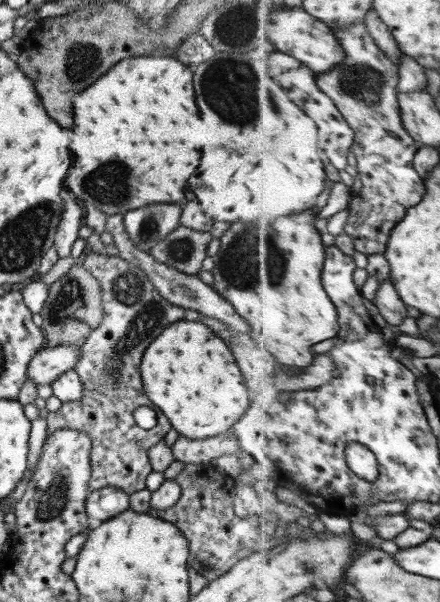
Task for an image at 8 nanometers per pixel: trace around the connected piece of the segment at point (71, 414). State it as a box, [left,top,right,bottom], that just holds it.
[45,251,183,495]

